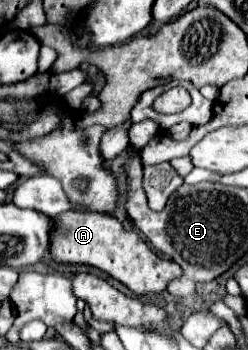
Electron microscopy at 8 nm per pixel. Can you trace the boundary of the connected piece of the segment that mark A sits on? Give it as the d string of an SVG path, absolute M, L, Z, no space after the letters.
M65 212L53 220L61 224L57 226L53 240L51 240L53 242L51 254L57 262L97 266L109 276L123 282L137 296L151 294L151 292L163 292L171 280L181 276L181 268L173 260L167 260L155 254L137 232L125 230L123 224L109 214Z

